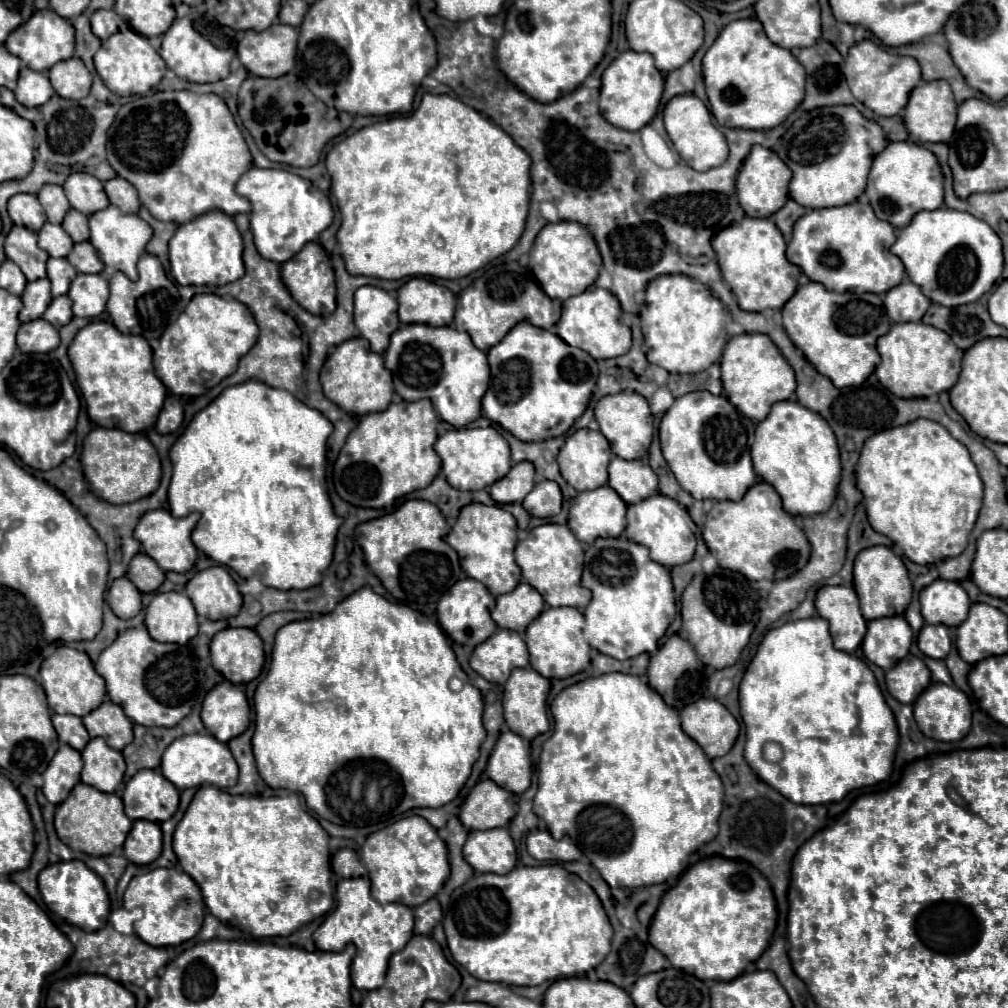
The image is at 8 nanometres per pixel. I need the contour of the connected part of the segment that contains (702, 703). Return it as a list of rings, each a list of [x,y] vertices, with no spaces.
[[[712,697],[698,699],[698,703],[684,707],[680,719],[684,733],[692,737],[710,759],[726,755],[740,733],[740,725],[732,713]]]

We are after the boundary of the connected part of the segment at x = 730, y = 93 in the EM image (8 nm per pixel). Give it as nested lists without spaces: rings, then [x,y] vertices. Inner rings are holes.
[[[738,19],[728,23],[702,59],[704,85],[710,111],[724,127],[774,129],[802,101],[804,71],[796,57],[784,47],[774,47],[766,39],[758,19]]]

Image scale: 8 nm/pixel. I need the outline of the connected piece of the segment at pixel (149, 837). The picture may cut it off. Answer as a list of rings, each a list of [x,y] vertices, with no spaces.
[[[134,821],[132,831],[124,841],[124,857],[136,865],[148,865],[158,859],[162,851],[162,831],[158,823]]]

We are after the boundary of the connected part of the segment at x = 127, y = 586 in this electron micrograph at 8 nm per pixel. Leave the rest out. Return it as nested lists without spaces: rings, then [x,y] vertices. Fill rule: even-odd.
[[[120,577],[108,589],[108,605],[120,619],[132,619],[142,611],[142,593],[130,583],[130,579]]]

